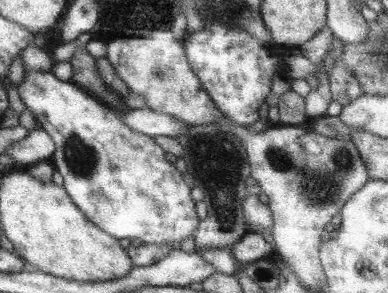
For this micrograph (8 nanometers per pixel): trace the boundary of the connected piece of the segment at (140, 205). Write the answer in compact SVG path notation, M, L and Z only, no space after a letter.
M24 71L24 76L22 81L16 85L16 90L20 100L25 104L27 108L33 115L34 119L40 129L45 130L50 138L55 144L55 150L52 153L50 162L52 166L56 169L58 174L62 175L62 187L66 191L66 194L70 197L70 200L80 209L80 212L88 219L94 226L100 228L113 236L117 240L120 238L127 238L132 240L138 238L140 242L144 244L162 244L170 245L170 248L178 248L180 242L187 237L193 236L196 227L198 227L199 218L195 210L195 202L190 198L190 188L184 183L182 175L178 170L174 168L174 164L168 162L164 153L165 150L162 150L156 142L154 142L154 137L146 136L145 134L140 134L136 130L132 130L125 126L120 120L118 113L114 109L108 108L100 103L99 100L88 96L86 93L82 92L80 88L77 88L77 85L74 82L71 82L68 78L62 79L56 77L52 71Z

